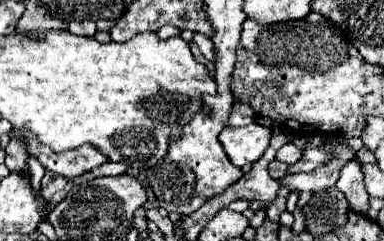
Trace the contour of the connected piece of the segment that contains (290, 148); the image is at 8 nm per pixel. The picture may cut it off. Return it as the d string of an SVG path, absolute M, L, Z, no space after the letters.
M288 142L288 144L284 144L278 152L276 152L276 160L278 162L284 162L284 164L296 164L298 160L302 158L302 150L298 150L292 142Z

